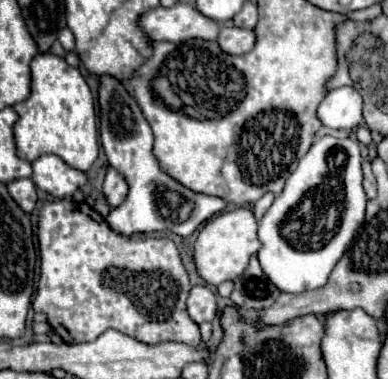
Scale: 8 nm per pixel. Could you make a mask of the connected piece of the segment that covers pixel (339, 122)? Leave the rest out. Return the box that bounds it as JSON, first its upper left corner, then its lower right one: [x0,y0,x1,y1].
[317,87,363,129]

